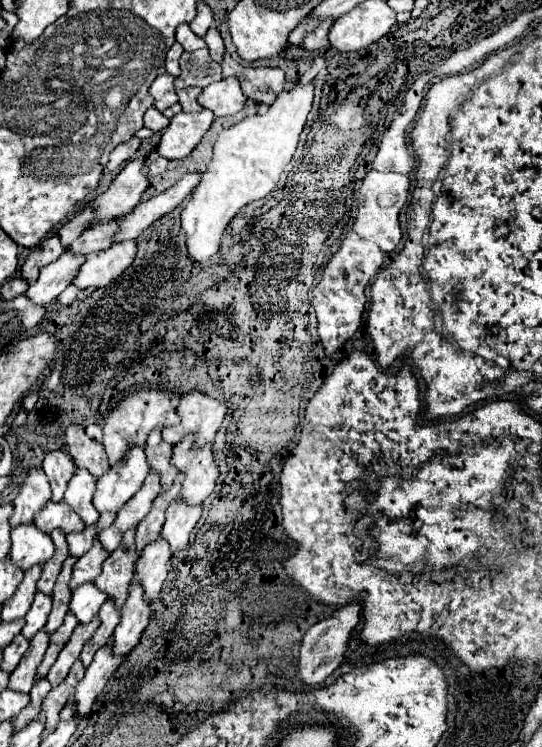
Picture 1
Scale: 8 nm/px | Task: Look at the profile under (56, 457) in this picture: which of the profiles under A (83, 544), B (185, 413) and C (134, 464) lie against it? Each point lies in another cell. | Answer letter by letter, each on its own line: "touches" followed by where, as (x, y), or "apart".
A: apart
B: apart
C: apart

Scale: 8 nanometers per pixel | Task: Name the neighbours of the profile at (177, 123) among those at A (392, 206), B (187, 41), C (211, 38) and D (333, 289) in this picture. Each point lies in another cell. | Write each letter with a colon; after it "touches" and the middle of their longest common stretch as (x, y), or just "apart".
A: apart
B: apart
C: apart
D: apart

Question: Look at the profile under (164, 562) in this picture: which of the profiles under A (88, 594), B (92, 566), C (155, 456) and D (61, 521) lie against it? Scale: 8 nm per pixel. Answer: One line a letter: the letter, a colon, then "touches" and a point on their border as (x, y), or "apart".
A: apart
B: apart
C: apart
D: apart

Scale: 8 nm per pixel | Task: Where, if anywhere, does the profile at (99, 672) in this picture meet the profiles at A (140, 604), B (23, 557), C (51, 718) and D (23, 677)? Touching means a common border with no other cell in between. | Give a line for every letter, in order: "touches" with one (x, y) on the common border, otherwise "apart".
A: touches (116, 653)
B: apart
C: touches (77, 683)
D: apart

